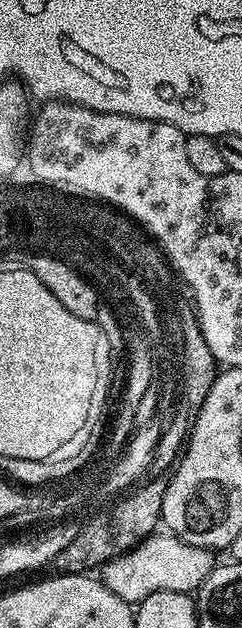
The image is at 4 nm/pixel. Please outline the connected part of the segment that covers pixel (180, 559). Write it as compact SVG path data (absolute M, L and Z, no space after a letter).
M158 531L138 545L101 566L100 580L112 595L131 603L141 603L156 591L172 591L176 595L193 594L213 571L215 554L204 547L192 547L166 531Z

